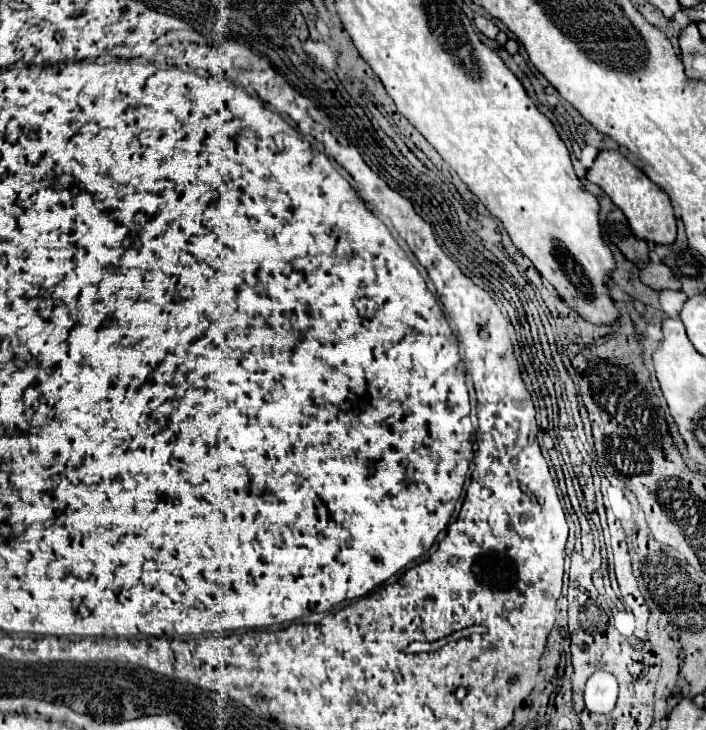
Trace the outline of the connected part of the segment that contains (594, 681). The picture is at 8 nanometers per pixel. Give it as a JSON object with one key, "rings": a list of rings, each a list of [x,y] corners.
{"rings":[[[595,671],[585,685],[585,705],[593,713],[609,713],[617,703],[617,679],[607,671]]]}

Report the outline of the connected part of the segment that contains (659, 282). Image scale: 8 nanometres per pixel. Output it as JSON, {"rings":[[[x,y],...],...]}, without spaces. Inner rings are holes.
{"rings":[[[649,261],[647,267],[641,271],[641,281],[655,291],[665,291],[665,289],[679,291],[681,289],[679,279],[673,275],[673,271],[665,263]]]}

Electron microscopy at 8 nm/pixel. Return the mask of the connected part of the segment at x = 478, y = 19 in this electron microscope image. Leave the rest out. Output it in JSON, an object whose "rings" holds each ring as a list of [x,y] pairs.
{"rings":[[[475,15],[475,25],[477,25],[477,29],[479,29],[485,37],[489,37],[489,39],[495,39],[497,33],[499,33],[499,27],[497,27],[491,19],[487,19],[487,17],[483,17],[483,15]]]}

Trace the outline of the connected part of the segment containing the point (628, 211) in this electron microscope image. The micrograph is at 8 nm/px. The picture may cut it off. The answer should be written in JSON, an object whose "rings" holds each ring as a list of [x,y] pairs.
{"rings":[[[601,151],[593,167],[587,171],[587,179],[599,185],[611,197],[611,201],[625,213],[637,239],[653,241],[659,245],[669,245],[675,241],[677,221],[673,215],[669,195],[657,183],[653,183],[641,169],[637,169],[629,159],[625,159],[619,151]]]}

